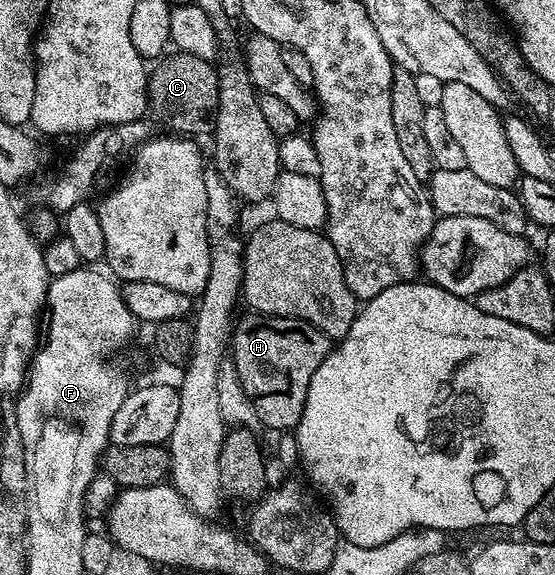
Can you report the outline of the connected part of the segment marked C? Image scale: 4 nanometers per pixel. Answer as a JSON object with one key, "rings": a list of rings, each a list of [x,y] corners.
{"rings":[[[180,50],[173,54],[159,58],[149,72],[146,81],[148,107],[171,127],[167,127],[171,132],[182,137],[199,137],[211,130],[218,109],[218,73],[211,60],[192,57],[192,53]]]}

